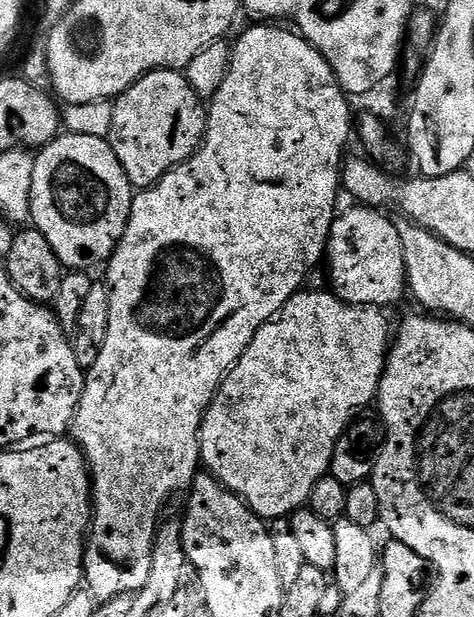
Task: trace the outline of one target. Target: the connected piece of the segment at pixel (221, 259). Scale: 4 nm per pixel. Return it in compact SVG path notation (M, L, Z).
M284 25L252 26L256 27L246 28L237 37L236 43L231 44L231 59L225 77L206 107L204 139L200 146L185 163L179 163L174 170L167 171L154 186L143 188L133 198L126 233L106 264L109 309L106 337L94 365L87 368L82 397L70 428L70 438L84 455L92 484L92 517L84 541L82 583L85 588L88 586L87 594L93 600L100 599L96 601L116 601L121 598L119 595L131 596L146 585L146 577L150 577L156 528L165 514L164 506L179 487L187 488L191 484L201 466L200 422L204 419L204 410L212 403L220 382L250 345L254 333L258 333L261 325L270 321L270 317L274 317L274 313L278 313L278 309L282 309L282 305L286 305L286 301L290 301L290 297L305 286L304 278L308 270L319 259L321 262L325 258L328 234L338 211L336 191L341 190L341 164L346 155L344 146L354 135L354 115L352 119L352 111L348 108L349 96L341 91L322 53L318 53L318 49L310 46L295 30Z

